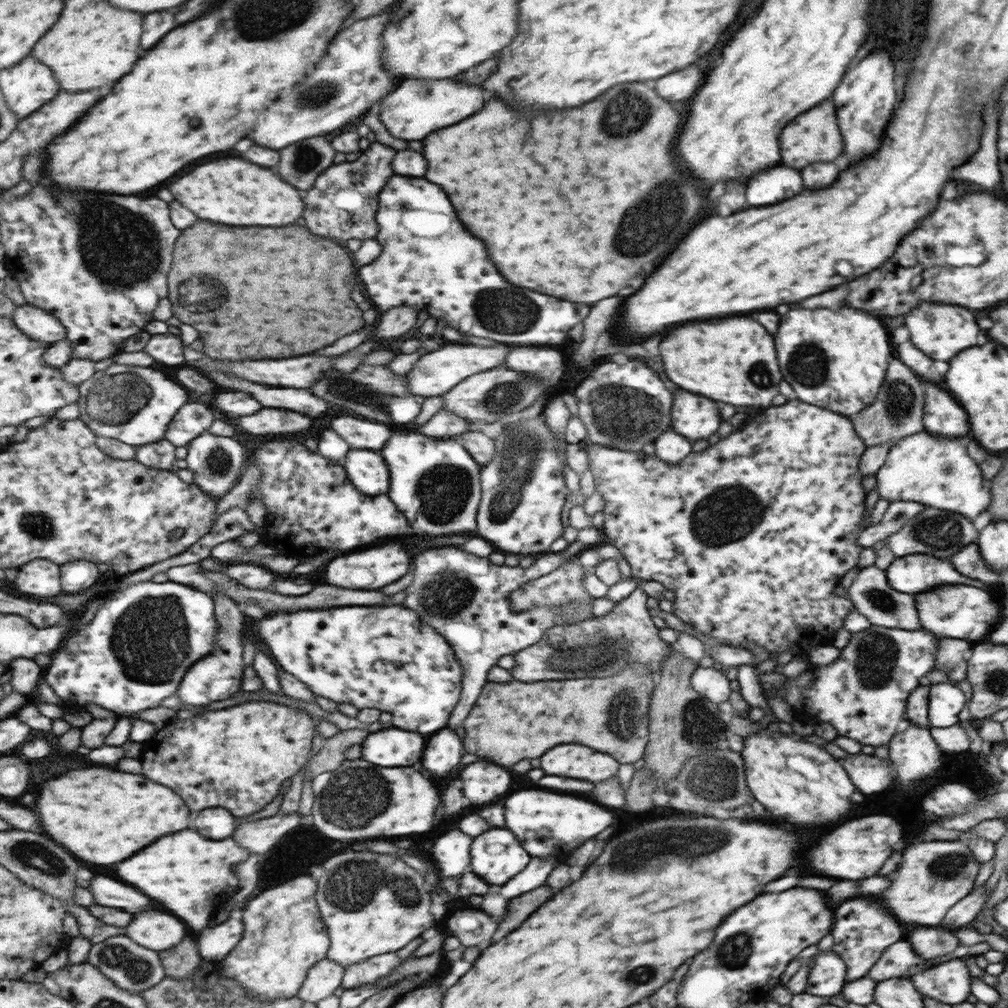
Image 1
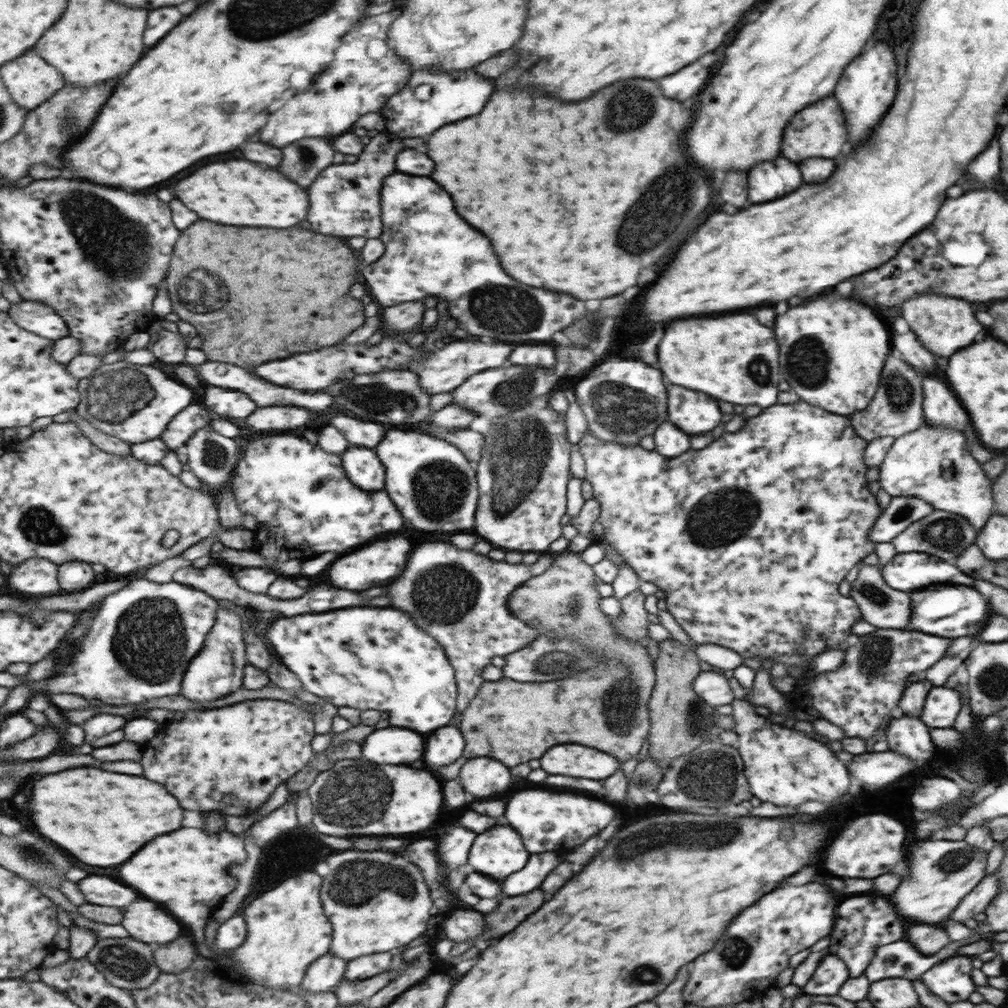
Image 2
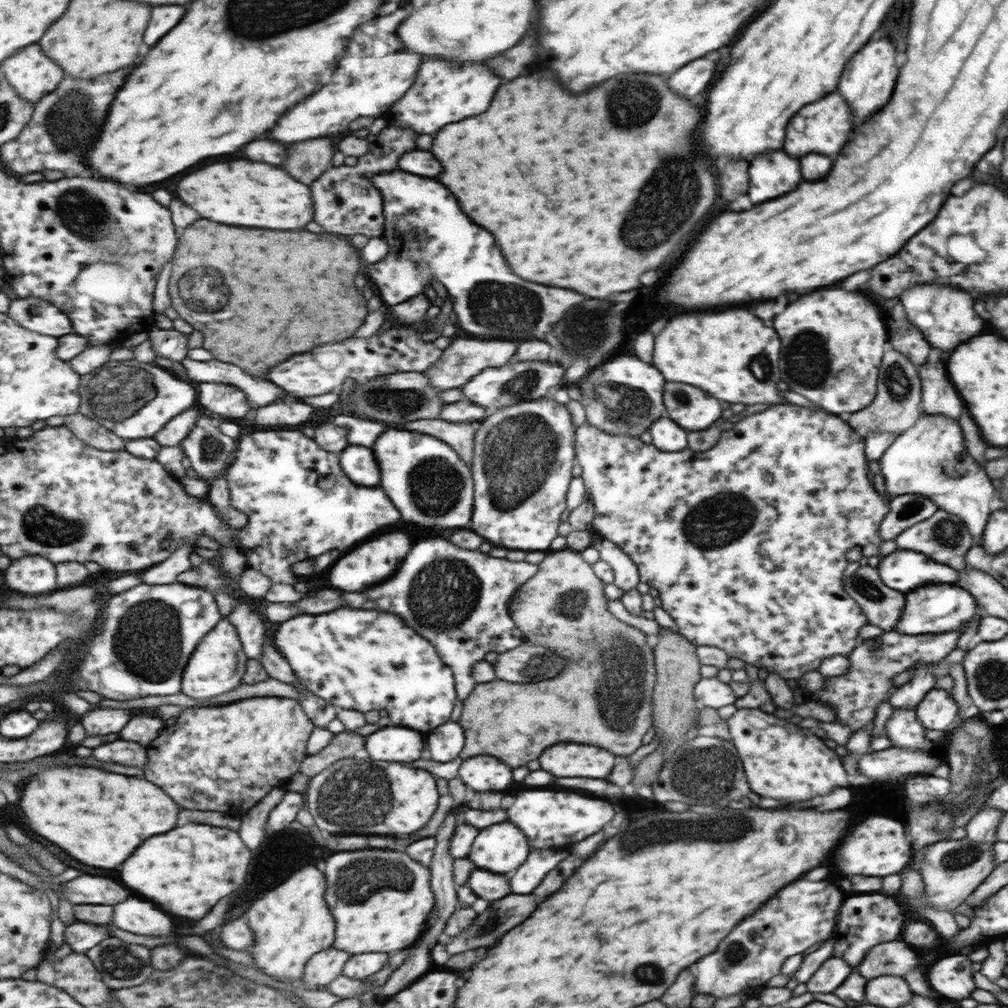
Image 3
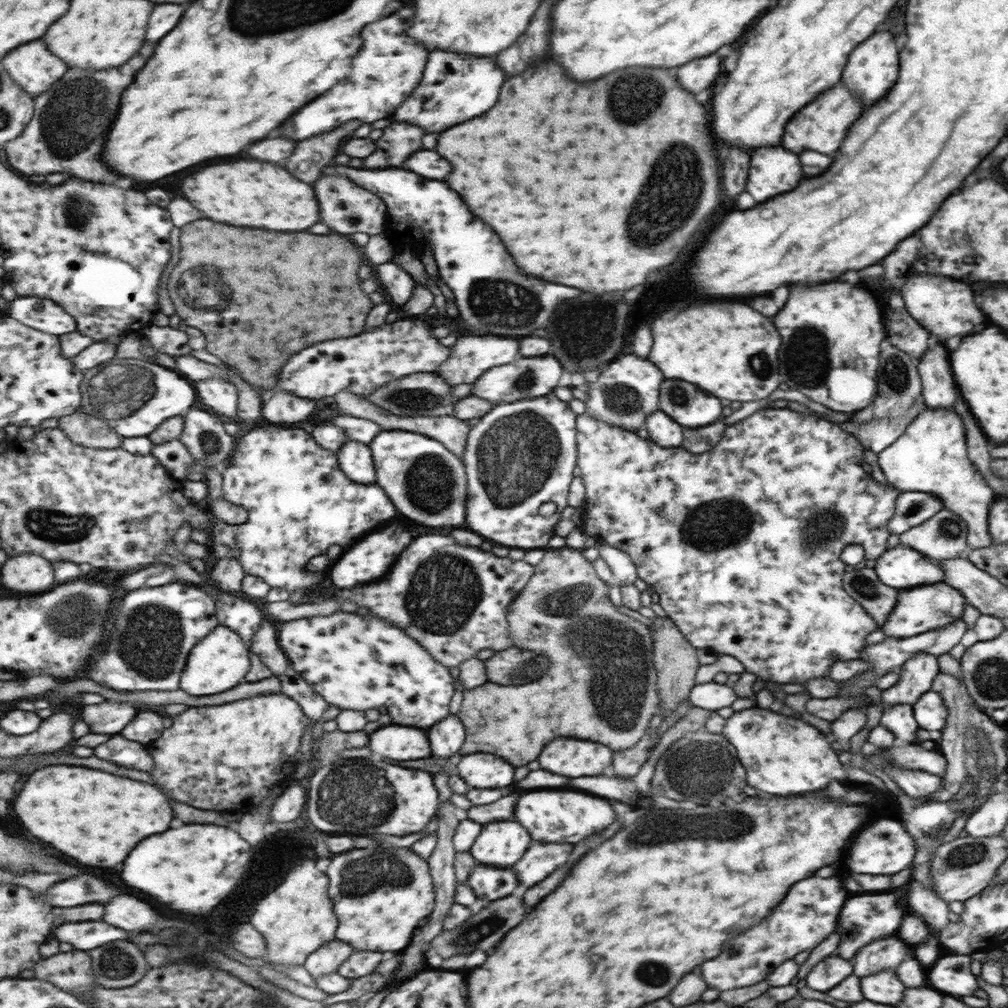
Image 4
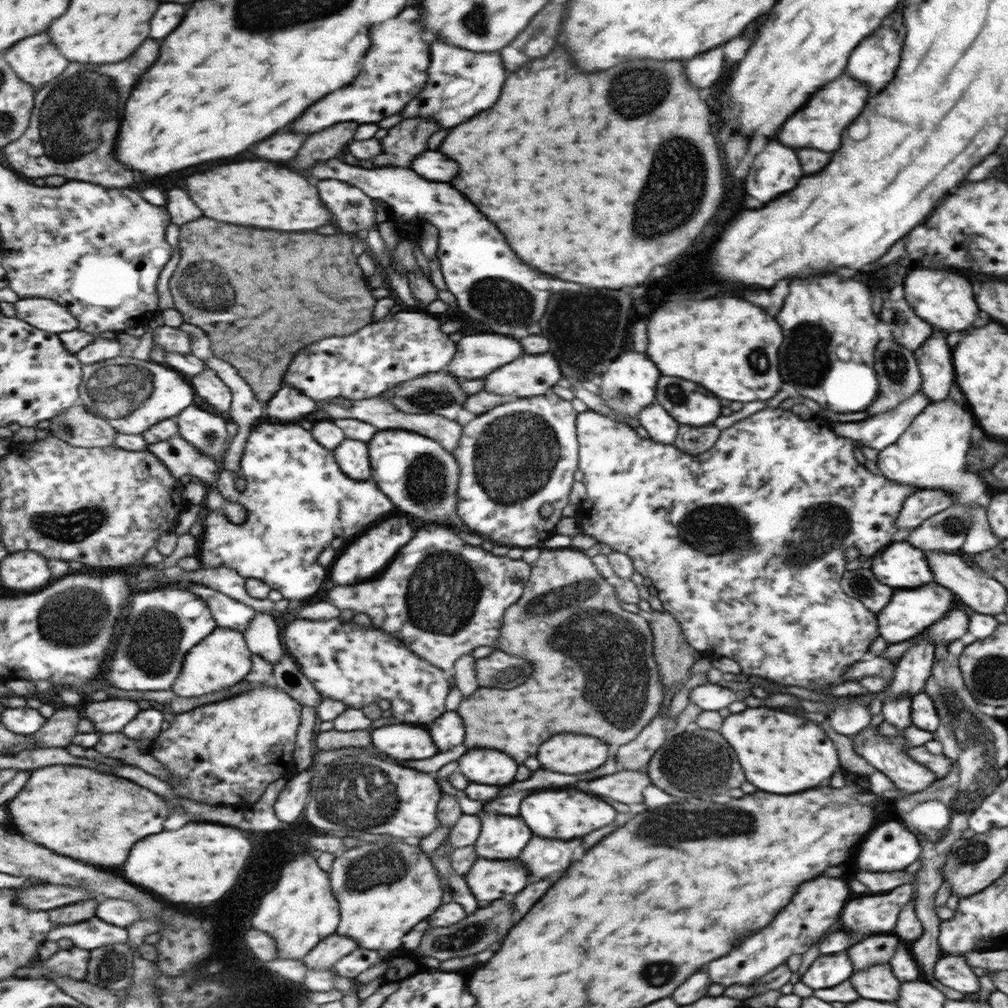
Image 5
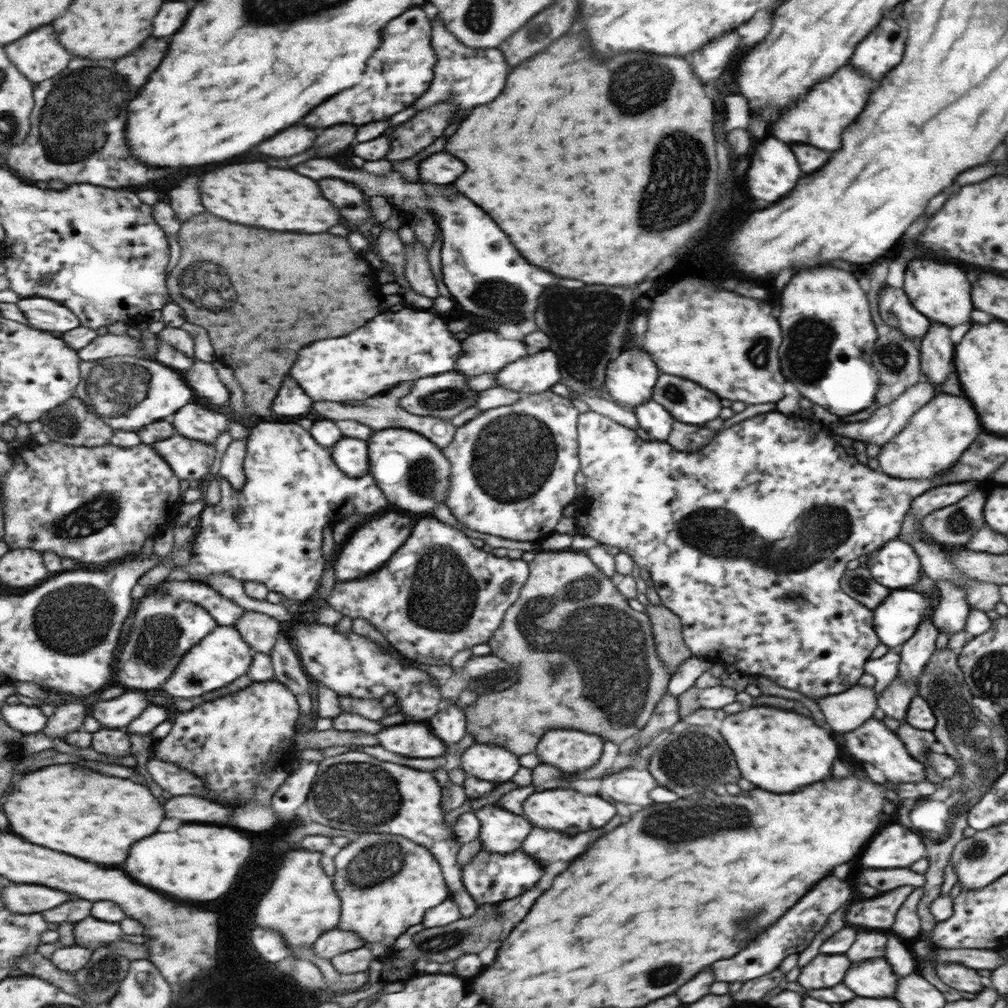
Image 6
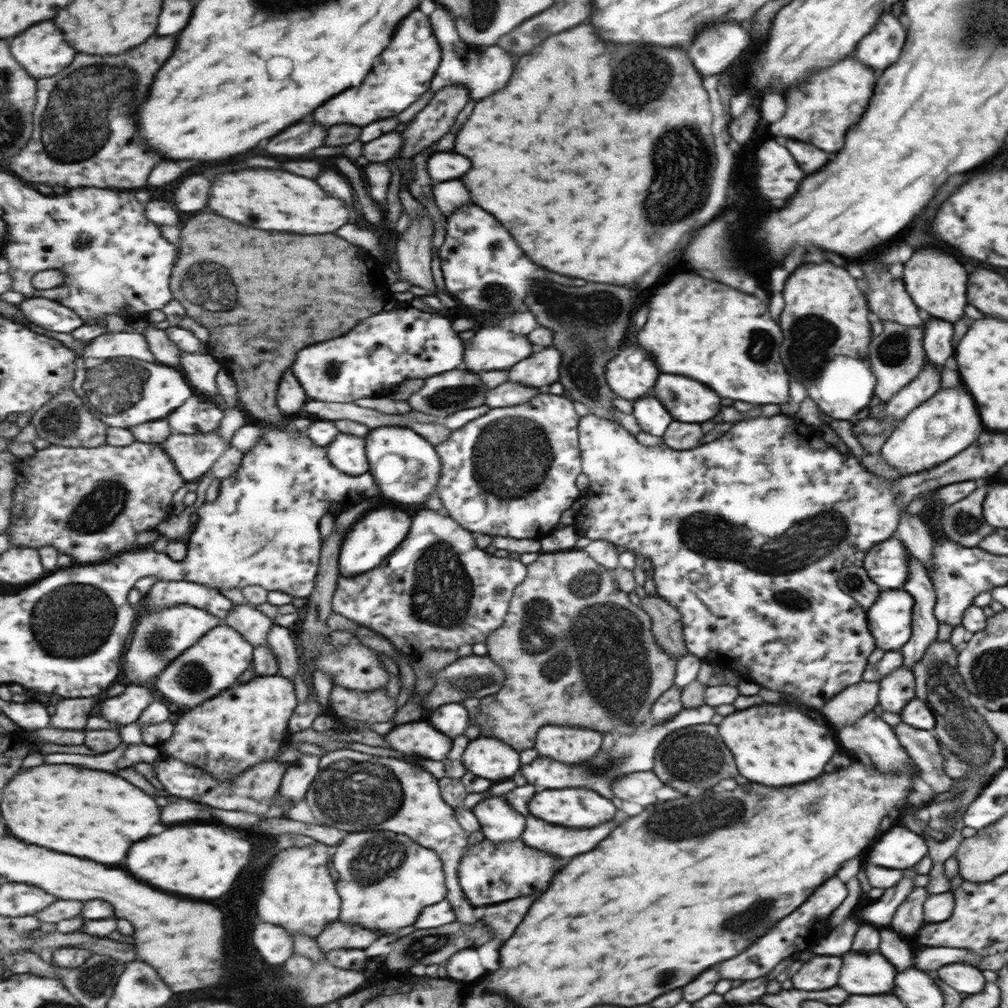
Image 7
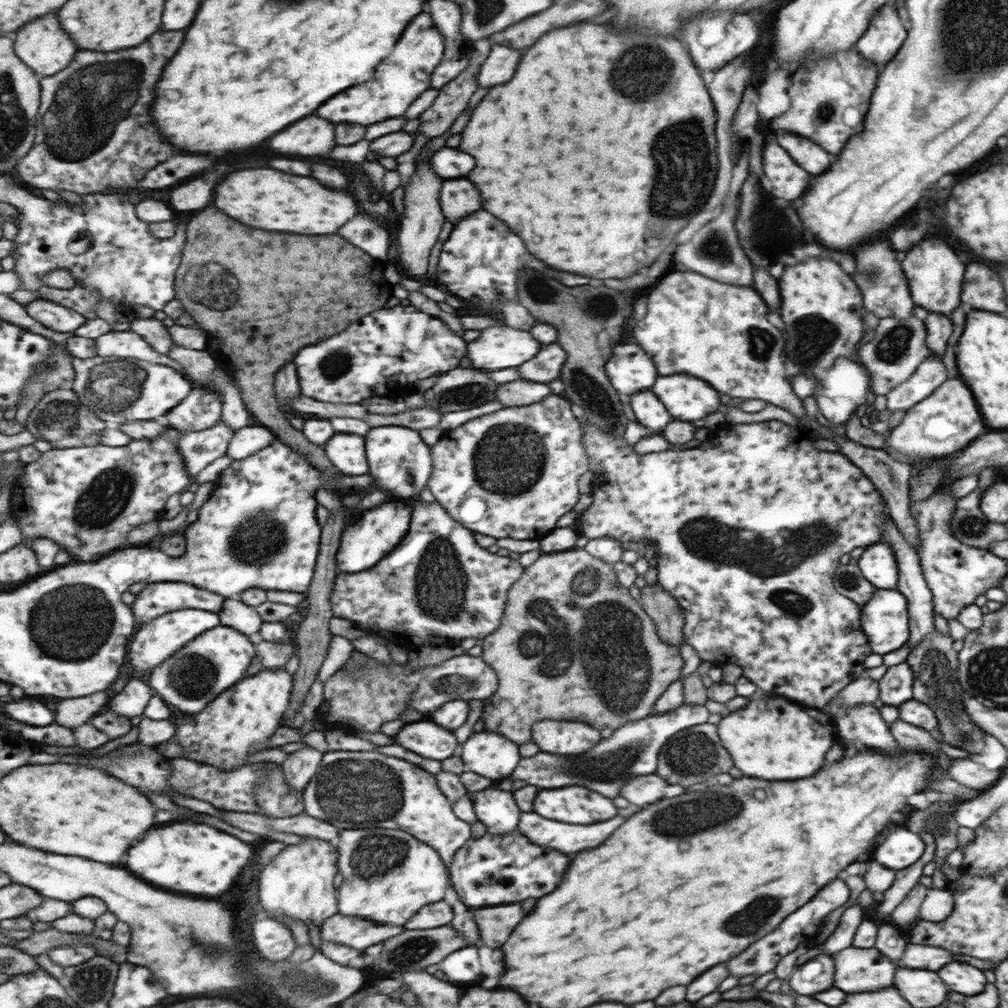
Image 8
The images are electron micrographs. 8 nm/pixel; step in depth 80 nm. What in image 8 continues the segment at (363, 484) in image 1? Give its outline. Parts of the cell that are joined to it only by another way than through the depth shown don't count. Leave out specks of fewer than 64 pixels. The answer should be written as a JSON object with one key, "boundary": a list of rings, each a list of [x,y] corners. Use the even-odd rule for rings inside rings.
{"boundary":[[[335,434],[327,442],[327,454],[343,475],[370,474],[370,463],[365,456],[365,438],[357,434]]]}

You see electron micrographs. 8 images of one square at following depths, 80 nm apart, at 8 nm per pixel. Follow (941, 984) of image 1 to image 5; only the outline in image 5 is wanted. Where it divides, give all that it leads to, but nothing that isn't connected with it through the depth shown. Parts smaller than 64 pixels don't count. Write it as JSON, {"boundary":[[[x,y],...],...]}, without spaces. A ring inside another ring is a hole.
{"boundary":[[[943,954],[945,958],[941,958],[937,964],[935,964],[935,980],[941,982],[943,986],[947,988],[953,988],[957,992],[963,992],[963,994],[971,994],[971,992],[977,992],[979,990],[979,982],[977,982],[977,976],[971,972],[971,968],[965,964],[963,958],[959,958],[959,955],[953,956]]]}

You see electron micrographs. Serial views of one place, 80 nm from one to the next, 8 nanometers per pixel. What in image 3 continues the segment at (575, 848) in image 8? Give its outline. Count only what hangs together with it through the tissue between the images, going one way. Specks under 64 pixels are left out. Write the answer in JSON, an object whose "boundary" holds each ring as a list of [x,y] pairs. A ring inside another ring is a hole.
{"boundary":[[[545,848],[545,850],[531,850],[527,853],[527,860],[523,868],[517,868],[511,876],[511,884],[515,884],[515,894],[529,894],[543,876],[557,866],[567,856],[567,852],[559,848]]]}

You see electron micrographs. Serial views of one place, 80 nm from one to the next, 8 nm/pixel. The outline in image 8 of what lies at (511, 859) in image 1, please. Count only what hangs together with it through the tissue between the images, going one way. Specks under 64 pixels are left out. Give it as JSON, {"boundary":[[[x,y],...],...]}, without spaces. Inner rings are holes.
{"boundary":[[[496,784],[474,795],[474,807],[478,820],[494,835],[515,834],[519,828],[521,810],[513,798],[513,792],[499,790]]]}

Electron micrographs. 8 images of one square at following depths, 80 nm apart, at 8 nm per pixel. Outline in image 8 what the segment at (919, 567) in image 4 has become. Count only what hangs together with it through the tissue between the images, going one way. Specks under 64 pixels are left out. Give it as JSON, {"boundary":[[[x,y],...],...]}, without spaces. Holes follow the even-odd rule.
{"boundary":[[[876,543],[862,549],[857,566],[876,590],[897,589],[899,568],[894,546]]]}

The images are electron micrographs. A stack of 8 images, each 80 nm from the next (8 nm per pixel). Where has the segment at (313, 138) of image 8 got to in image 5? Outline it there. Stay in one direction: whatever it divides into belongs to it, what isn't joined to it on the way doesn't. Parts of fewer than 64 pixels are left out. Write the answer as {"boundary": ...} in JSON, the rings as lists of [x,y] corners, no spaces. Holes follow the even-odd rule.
{"boundary":[[[293,132],[271,136],[271,140],[263,140],[263,144],[255,148],[255,154],[267,160],[291,160],[299,154],[305,140],[307,134],[293,134]]]}

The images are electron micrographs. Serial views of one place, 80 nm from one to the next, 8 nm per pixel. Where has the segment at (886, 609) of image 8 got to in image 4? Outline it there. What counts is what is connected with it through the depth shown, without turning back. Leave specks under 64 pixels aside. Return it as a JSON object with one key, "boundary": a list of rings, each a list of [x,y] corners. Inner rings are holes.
{"boundary":[[[944,581],[907,589],[907,592],[900,590],[897,594],[897,603],[894,611],[886,617],[884,623],[880,627],[884,636],[909,638],[915,635],[921,635],[922,632],[933,631],[936,628],[945,627],[945,624],[949,626],[949,624],[955,622],[957,619],[961,619],[966,610],[966,608],[963,608],[963,598],[961,598],[961,594],[959,594],[952,585],[945,584]]]}

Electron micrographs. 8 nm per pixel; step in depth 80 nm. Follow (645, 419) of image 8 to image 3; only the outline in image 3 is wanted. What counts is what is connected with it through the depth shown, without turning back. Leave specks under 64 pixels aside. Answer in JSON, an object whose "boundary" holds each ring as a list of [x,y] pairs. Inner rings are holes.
{"boundary":[[[669,417],[656,418],[648,428],[651,444],[667,452],[683,450],[687,444],[686,431]]]}

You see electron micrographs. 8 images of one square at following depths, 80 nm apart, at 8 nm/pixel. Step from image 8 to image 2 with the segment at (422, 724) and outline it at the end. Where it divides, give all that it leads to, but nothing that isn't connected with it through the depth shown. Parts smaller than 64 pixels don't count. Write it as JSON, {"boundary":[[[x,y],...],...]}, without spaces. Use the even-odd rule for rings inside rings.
{"boundary":[[[383,728],[367,736],[363,754],[377,764],[411,764],[423,758],[425,738],[407,728]]]}

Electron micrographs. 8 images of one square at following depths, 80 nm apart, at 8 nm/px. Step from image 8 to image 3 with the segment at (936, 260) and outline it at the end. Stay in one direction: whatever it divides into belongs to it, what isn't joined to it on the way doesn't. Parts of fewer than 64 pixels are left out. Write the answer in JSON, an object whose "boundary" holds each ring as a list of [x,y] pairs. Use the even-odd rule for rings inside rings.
{"boundary":[[[919,284],[907,288],[907,292],[899,296],[899,300],[905,308],[905,318],[933,348],[949,352],[957,344],[973,338],[983,330],[983,320],[973,312],[969,294],[957,288],[941,286],[941,284]]]}

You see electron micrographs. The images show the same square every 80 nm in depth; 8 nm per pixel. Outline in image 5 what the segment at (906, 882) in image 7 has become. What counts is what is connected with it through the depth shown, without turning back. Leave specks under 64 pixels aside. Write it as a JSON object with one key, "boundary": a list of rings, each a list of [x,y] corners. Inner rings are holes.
{"boundary":[[[907,883],[887,894],[865,896],[865,898],[859,898],[859,902],[857,898],[849,900],[843,906],[843,914],[839,916],[840,930],[850,934],[850,946],[847,950],[851,948],[851,944],[863,937],[879,934],[879,932],[892,932],[901,906],[913,894],[913,884]]]}

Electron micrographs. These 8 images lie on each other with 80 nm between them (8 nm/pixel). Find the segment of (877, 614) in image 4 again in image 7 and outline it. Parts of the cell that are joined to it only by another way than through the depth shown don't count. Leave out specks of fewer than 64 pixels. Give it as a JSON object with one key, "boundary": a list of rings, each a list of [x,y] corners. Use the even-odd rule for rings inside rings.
{"boundary":[[[850,563],[838,572],[836,581],[841,592],[857,601],[863,610],[869,609],[871,604],[874,604],[882,590],[866,575],[866,569]]]}

